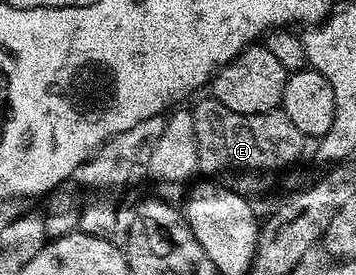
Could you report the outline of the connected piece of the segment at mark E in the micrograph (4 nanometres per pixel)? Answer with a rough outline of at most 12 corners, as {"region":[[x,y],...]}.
{"region":[[192,105],[200,175],[246,198],[300,158],[280,110]]}

